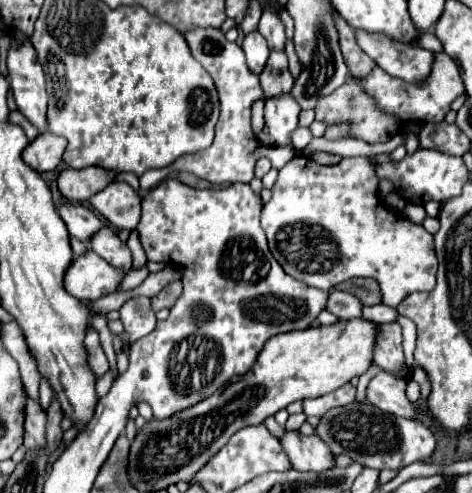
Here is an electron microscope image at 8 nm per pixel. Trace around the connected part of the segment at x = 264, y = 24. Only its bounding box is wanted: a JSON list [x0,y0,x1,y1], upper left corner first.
[258,10,286,50]

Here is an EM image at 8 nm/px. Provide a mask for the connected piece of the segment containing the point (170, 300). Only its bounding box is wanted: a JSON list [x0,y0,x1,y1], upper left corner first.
[152,282,182,312]

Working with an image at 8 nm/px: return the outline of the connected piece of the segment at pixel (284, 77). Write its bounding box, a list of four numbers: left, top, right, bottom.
[260,52,294,98]

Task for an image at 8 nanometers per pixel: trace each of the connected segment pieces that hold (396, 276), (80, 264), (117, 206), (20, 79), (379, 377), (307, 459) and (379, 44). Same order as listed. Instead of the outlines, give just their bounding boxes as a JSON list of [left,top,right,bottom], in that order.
[[260,156,438,308],[64,250,126,302],[90,182,140,230],[8,34,48,132],[366,372,418,418],[280,430,334,472],[356,30,434,82]]

